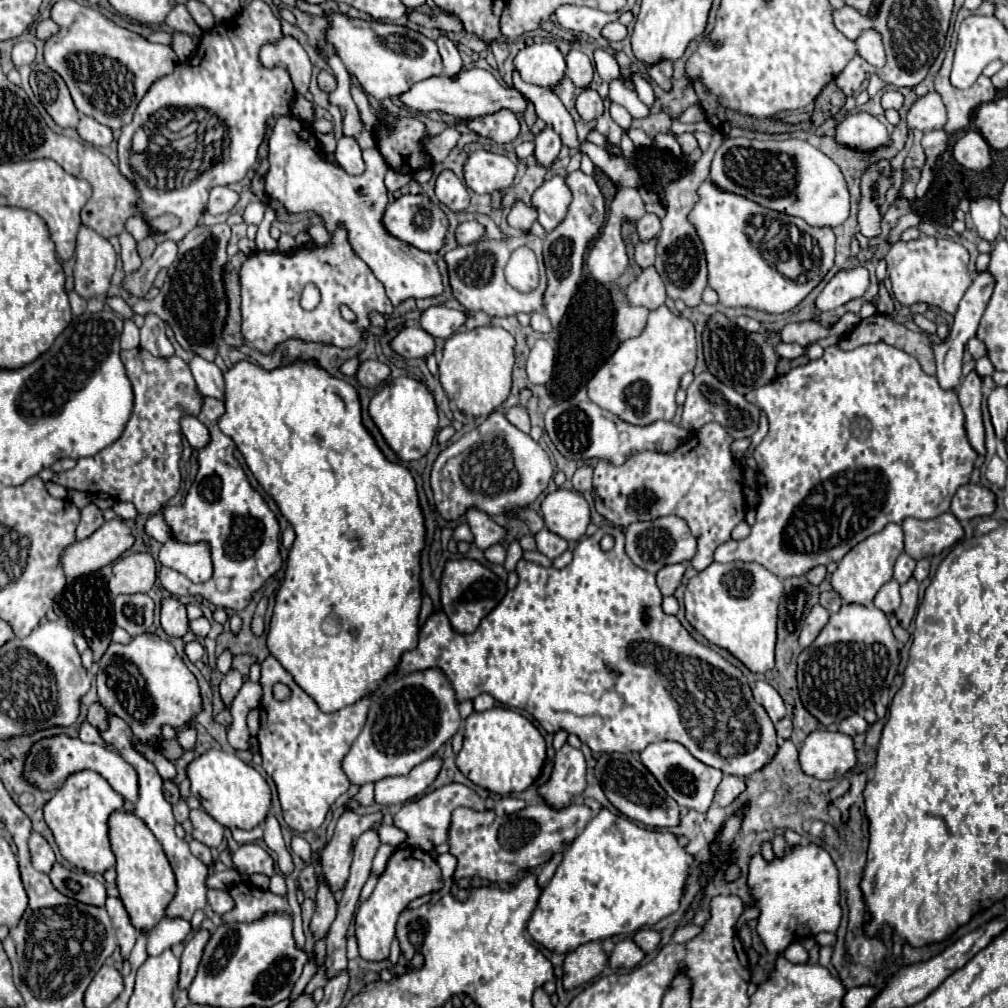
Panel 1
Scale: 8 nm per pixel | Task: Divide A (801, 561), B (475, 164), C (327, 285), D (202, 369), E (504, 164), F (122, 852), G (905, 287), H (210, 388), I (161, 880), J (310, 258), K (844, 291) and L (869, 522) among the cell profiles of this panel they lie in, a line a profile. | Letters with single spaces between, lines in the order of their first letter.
A L
B E
C J
D H
F I
G
K

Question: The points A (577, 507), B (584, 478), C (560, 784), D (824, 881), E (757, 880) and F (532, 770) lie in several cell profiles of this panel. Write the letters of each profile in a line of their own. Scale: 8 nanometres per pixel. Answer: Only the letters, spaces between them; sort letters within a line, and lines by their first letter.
A
B
C
D E
F

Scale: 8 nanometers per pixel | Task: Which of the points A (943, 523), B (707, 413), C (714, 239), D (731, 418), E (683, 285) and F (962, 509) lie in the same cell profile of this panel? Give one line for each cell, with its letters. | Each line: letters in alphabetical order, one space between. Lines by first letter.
A
B D
C
E
F

